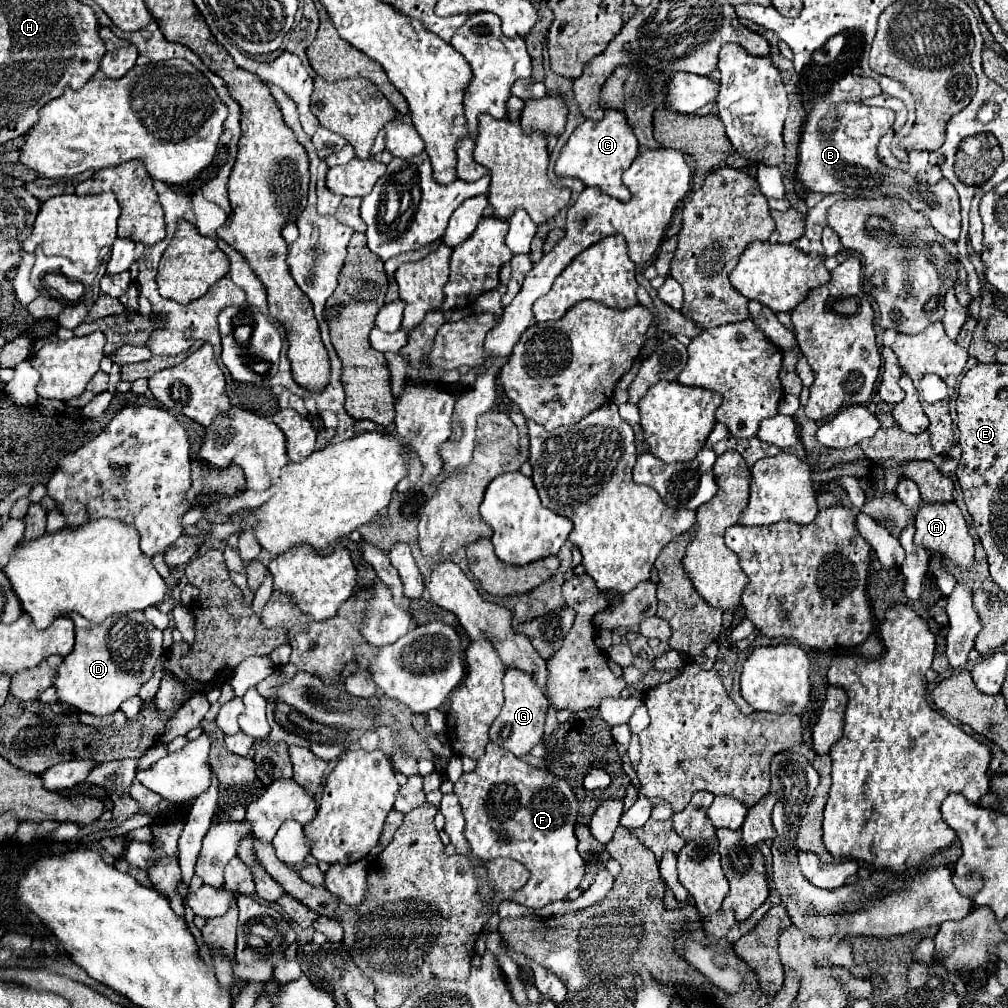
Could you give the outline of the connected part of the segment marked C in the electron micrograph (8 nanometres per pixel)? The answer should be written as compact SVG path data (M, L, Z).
M606 110L602 120L586 120L580 124L568 142L564 144L560 158L556 162L556 176L566 178L578 178L584 182L584 186L594 186L602 194L612 196L620 202L630 200L630 190L622 184L624 170L630 168L632 160L638 156L638 140L632 134L632 128L618 110Z

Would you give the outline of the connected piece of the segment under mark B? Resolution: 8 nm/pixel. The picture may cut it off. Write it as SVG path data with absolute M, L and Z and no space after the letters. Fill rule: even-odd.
M818 100L812 106L812 112L802 130L798 168L796 168L798 178L806 184L806 188L822 194L844 192L862 198L878 198L878 196L904 198L910 202L914 210L924 212L924 216L940 234L956 242L960 236L960 202L954 186L944 178L938 184L928 186L910 178L906 172L888 170L880 164L876 156L876 146L880 136L884 136L892 124L894 112L886 108L870 108L864 104L828 106L824 100ZM828 112L834 112L836 120L830 130L824 130L820 122L826 118Z

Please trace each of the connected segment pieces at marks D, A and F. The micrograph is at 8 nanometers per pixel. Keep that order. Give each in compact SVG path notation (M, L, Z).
M142 612L114 614L98 624L98 628L92 628L90 620L78 614L70 614L70 620L76 626L76 644L74 650L58 666L54 682L58 700L92 716L112 714L124 700L136 696L138 688L146 680L150 680L156 660L164 654L162 632L156 630Z
M946 502L946 504L922 504L916 512L916 536L914 542L924 546L928 552L936 552L944 558L950 558L962 568L968 568L974 562L974 538L970 534L968 522L964 520L960 508L956 502Z
M490 742L486 746L486 754L476 760L474 772L464 772L460 780L454 784L454 794L460 800L462 814L466 818L464 836L480 860L496 860L496 858L512 858L524 864L530 870L530 878L524 888L512 892L510 900L522 904L532 910L540 910L556 900L564 900L566 894L578 888L584 878L584 862L576 850L576 816L578 816L578 800L566 780L556 778L554 774L534 768L524 760L516 758L512 752L506 752L498 744Z

